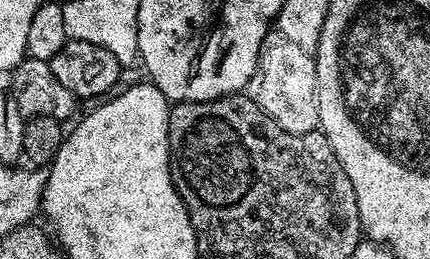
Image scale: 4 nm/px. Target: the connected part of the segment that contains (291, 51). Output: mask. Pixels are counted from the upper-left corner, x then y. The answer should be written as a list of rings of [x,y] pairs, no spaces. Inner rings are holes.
[[[270,29],[269,35],[259,48],[257,72],[251,83],[251,97],[254,102],[271,116],[288,134],[306,134],[318,129],[319,84],[317,83],[316,57],[299,48],[279,29]]]

